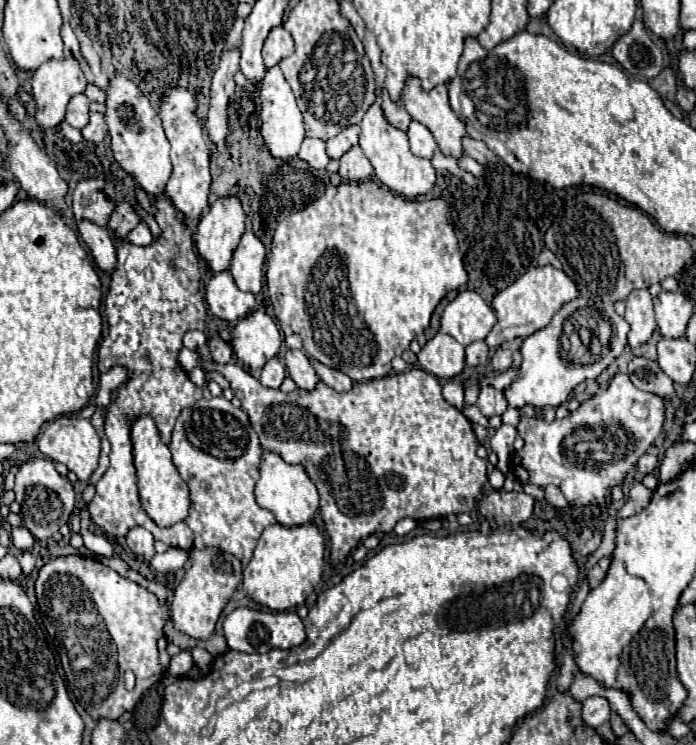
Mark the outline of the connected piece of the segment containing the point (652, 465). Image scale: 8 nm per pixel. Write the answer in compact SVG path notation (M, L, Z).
M643 454L639 460L637 460L637 470L641 474L651 474L659 464L659 458L655 454Z

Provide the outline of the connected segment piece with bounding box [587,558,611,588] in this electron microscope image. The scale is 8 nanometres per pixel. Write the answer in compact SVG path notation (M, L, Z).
M603 558L603 560L599 560L595 566L591 566L591 568L589 568L589 572L587 572L589 588L595 588L595 586L605 578L609 564L611 564L611 560L609 560L609 558Z

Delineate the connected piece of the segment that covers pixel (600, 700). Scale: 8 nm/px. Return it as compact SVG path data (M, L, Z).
M591 696L583 702L583 722L593 728L605 724L609 720L609 712L611 712L609 700L603 696Z

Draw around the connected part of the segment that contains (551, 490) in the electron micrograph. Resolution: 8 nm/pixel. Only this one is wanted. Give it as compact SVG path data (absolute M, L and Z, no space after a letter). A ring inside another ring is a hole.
M547 484L547 486L545 486L545 498L547 498L549 504L553 504L553 506L557 506L557 508L565 508L565 506L567 506L565 496L561 494L561 490L559 490L555 484Z

